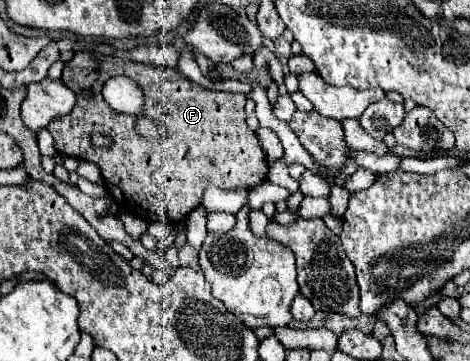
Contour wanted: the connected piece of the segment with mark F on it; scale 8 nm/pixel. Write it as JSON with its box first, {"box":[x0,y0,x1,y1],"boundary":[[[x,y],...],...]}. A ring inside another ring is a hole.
{"box":[49,51,269,223],"boundary":[[[89,51],[75,53],[73,59],[65,63],[61,81],[77,95],[77,105],[69,115],[49,123],[55,149],[63,157],[69,155],[99,165],[107,191],[125,213],[139,215],[149,223],[181,223],[201,203],[201,193],[207,187],[215,185],[219,189],[251,189],[267,177],[269,167],[265,153],[257,135],[245,123],[243,95],[209,93],[201,85],[185,79],[177,69],[169,67],[167,71]],[[115,75],[133,79],[141,87],[145,97],[145,115],[153,121],[163,121],[167,127],[165,139],[145,139],[137,131],[137,115],[117,113],[107,105],[101,89],[105,81]],[[79,91],[91,91],[91,95],[87,97]],[[165,111],[169,113],[169,119],[161,117]],[[93,133],[109,135],[115,143],[107,149],[97,149],[89,141]]]}

